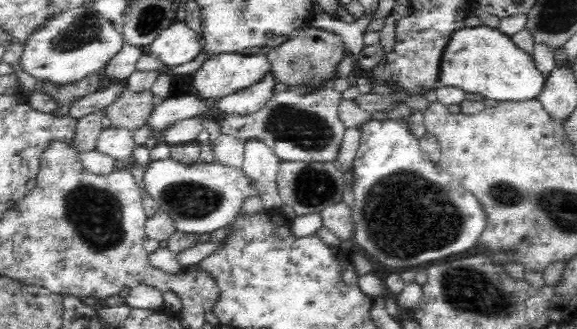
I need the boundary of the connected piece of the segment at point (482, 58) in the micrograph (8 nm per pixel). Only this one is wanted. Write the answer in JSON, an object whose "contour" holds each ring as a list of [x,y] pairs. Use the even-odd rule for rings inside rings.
{"contour":[[[486,25],[464,27],[452,34],[442,54],[437,87],[454,86],[468,94],[482,94],[494,102],[536,100],[547,78],[538,70],[530,54],[516,46],[511,37]]]}

